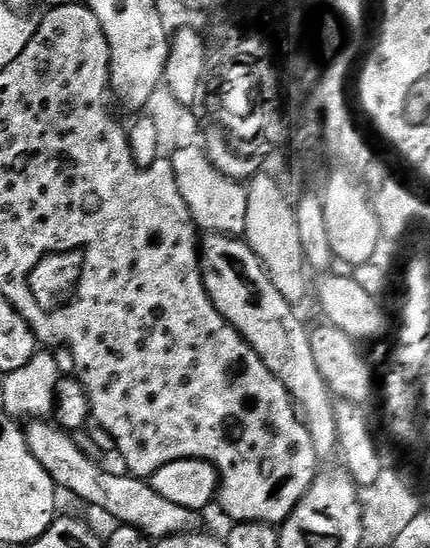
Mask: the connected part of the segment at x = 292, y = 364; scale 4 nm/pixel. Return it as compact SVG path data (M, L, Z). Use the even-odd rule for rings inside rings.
M206 234L200 244L200 265L213 305L257 351L265 367L284 383L292 400L302 409L319 461L327 463L339 449L338 425L333 395L313 360L310 330L293 312L296 311L294 306L278 292L259 257L242 238Z

